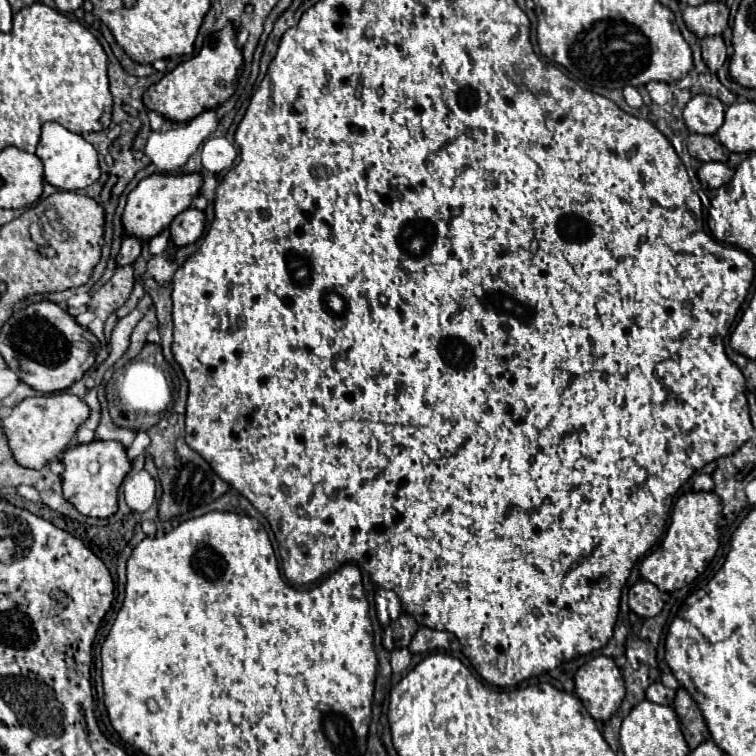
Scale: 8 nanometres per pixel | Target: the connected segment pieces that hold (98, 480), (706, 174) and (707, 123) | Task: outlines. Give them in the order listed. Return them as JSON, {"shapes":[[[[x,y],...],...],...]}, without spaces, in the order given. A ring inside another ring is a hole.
{"shapes":[[[[93,440],[89,444],[77,444],[63,454],[63,496],[85,516],[109,518],[117,512],[117,494],[123,478],[131,472],[127,450],[117,440]]],[[[703,162],[697,176],[704,190],[718,189],[731,180],[733,170],[723,162]]],[[[707,94],[693,96],[683,110],[683,118],[689,132],[713,136],[723,124],[723,102]]]]}

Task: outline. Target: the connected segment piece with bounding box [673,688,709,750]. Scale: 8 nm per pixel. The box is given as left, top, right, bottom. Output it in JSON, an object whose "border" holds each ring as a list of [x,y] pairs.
{"border":[[[685,688],[677,690],[675,702],[673,702],[673,710],[679,718],[681,730],[685,734],[685,740],[689,744],[689,748],[697,748],[701,742],[705,742],[709,738],[709,728],[703,720],[703,714],[699,710],[699,706],[695,704],[695,700],[685,692]]]}

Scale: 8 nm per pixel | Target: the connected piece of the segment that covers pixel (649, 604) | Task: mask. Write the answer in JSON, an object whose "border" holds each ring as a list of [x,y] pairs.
{"border":[[[639,580],[629,590],[629,608],[637,616],[643,616],[643,618],[657,616],[661,612],[661,608],[663,608],[661,592],[657,590],[655,584],[651,584],[647,580]]]}

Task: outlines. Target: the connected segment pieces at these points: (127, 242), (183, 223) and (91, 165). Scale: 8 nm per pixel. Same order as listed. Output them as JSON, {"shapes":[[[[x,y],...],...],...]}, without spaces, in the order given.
{"shapes":[[[[125,236],[119,256],[117,256],[117,266],[133,264],[139,254],[141,254],[141,240],[137,236]]],[[[191,206],[175,216],[175,220],[169,226],[169,232],[175,246],[187,246],[193,244],[203,234],[203,228],[205,228],[205,214]]],[[[45,122],[43,124],[43,134],[37,146],[39,160],[45,166],[45,180],[61,190],[81,190],[93,184],[101,170],[99,170],[99,160],[97,160],[97,150],[79,134],[69,132],[57,122]]]]}

